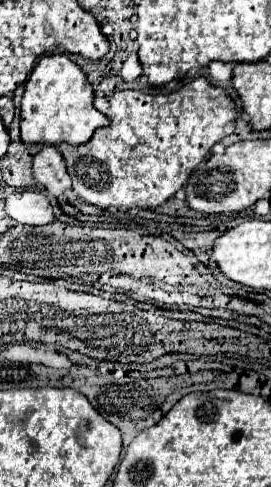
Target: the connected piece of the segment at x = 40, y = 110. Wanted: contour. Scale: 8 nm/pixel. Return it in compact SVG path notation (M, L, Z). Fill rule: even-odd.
M44 55L36 63L32 75L26 81L26 91L20 105L20 137L24 143L50 143L58 145L62 141L80 145L86 143L94 129L106 127L110 119L96 111L94 89L86 79L86 73L68 59L68 55Z

